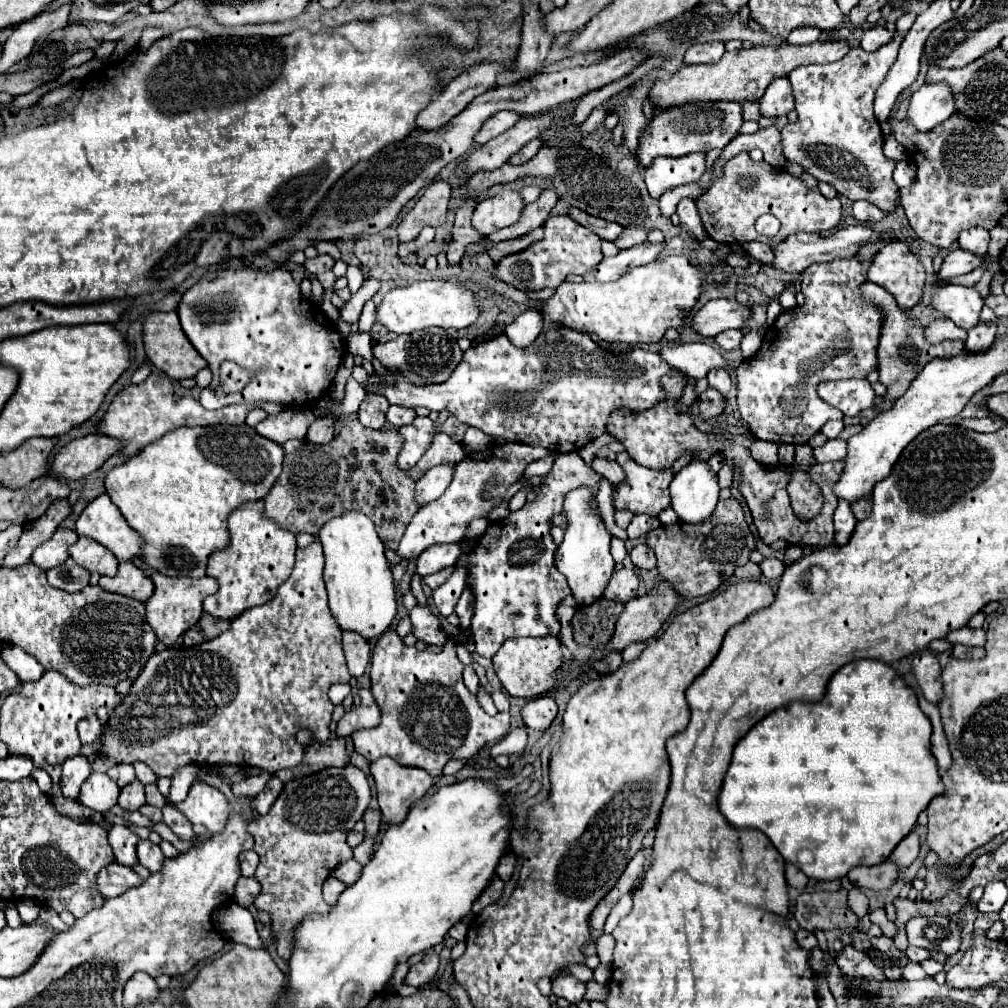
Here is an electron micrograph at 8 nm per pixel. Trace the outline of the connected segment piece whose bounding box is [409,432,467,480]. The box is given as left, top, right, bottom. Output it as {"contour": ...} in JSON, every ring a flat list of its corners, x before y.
{"contour":[[435,432,433,444,429,446,429,450,425,452,425,456,409,470,409,476,413,480,419,480,427,470,431,470,433,466,441,466,441,464,449,464,455,466,461,460,467,458,467,452,463,448,461,442,455,440,453,434,447,432]]}

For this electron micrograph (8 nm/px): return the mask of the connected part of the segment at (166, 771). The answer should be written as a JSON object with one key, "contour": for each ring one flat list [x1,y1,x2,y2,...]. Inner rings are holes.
{"contour":[[315,540,313,544,309,544,307,548,299,548,297,550,297,560,295,560,295,568,291,572,291,576,279,586,277,594,273,600,269,600,263,606,255,606,245,610,241,616,237,616,235,620,231,620,229,630,225,630,221,636,217,636,215,640,203,642,199,646,171,646,165,648,159,654,153,654,149,658,149,662,145,664,143,672,137,676,137,680,131,686,131,692,125,696,125,704,121,704,121,708,117,708,117,712,111,712,109,716,109,724,103,728,103,748,101,748,101,760,97,760,97,764,93,764,91,768,97,772,105,772,105,768,109,768,109,764,119,764,119,762,145,762,153,768,153,772,157,776,167,776,171,778,175,768,185,766,189,762,195,764,237,764,237,766,257,766,261,770,269,770,271,774,275,774,281,768,289,768,289,766,297,766,301,762,303,756,303,746,297,744,295,734,303,728,309,728,315,734,315,740,327,740,329,738,329,724,331,724,331,714,333,714,333,704,327,698,327,690,331,684,335,682,349,682,351,674,347,672,347,662,345,662,345,652,341,646,341,628,337,626,337,620,333,618,331,610,329,610,329,602,327,602,327,588,323,582,323,548,321,542]]}

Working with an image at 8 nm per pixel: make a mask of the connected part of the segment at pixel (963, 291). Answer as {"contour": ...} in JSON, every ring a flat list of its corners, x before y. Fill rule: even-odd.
{"contour":[[945,284,937,286,931,296,931,308,939,316,953,320,963,330,977,326,983,304,985,296,981,296,975,286]]}

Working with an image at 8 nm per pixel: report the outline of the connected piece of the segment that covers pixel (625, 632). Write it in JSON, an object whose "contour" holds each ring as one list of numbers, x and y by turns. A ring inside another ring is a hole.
{"contour":[[659,582,651,594,629,600,617,618,611,640,603,648,621,652,631,642,647,642,667,620,675,604,677,592,665,582]]}

